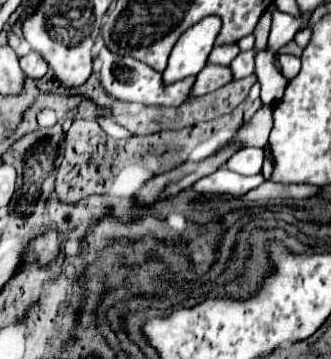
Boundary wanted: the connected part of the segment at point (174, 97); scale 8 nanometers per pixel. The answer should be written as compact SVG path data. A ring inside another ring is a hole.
M103 48L99 52L99 58L101 58L101 84L117 100L141 102L141 104L151 104L151 106L179 106L179 104L189 102L191 98L195 76L187 76L185 80L179 80L173 84L163 84L161 74L157 74L157 70L143 64L141 60L135 60L131 56L117 56L109 48Z

